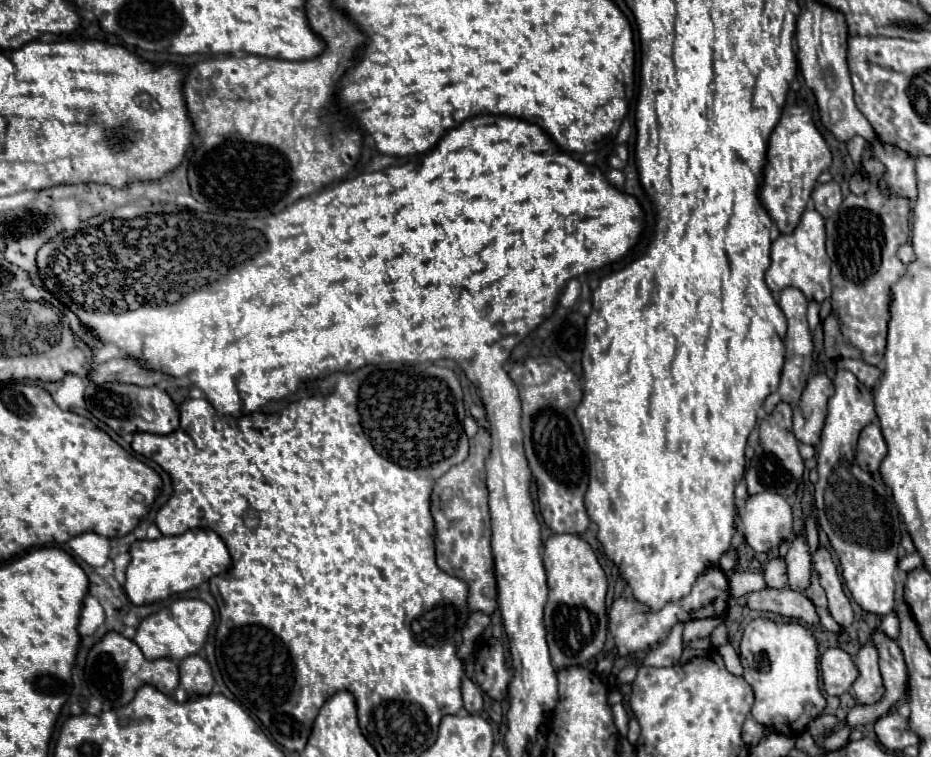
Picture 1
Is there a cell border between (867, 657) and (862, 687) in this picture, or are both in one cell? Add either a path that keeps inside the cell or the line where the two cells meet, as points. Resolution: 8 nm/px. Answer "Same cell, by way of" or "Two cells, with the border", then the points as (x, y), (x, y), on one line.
Same cell, by way of (867, 674)

